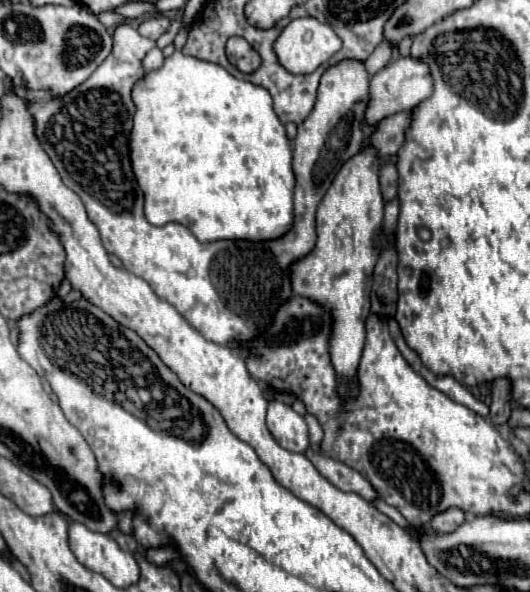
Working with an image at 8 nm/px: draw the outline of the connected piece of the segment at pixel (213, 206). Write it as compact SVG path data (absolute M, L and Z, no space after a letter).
M175 51L165 59L165 65L159 71L151 71L141 79L133 89L133 101L137 105L137 113L133 117L133 133L131 133L131 163L141 191L145 193L145 217L153 225L165 225L169 221L177 221L191 229L191 233L199 241L217 241L217 239L245 239L245 241L271 241L275 237L283 237L287 229L291 229L293 221L293 189L295 175L291 169L291 141L287 137L285 125L279 121L273 111L273 99L267 89L253 85L245 79L233 77L221 65L199 61L197 57L187 57L181 51Z

